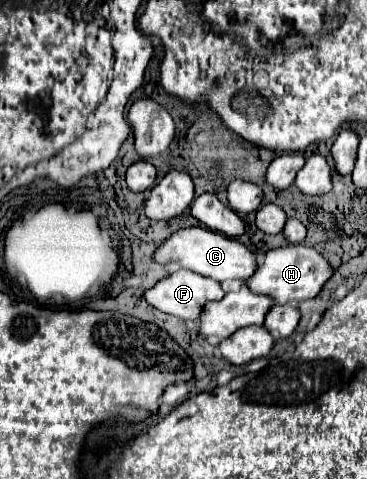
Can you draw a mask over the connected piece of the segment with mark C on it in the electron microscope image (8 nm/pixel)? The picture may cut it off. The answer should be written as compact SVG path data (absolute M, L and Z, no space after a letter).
M184 227L174 231L168 239L164 239L152 257L160 265L176 263L182 269L190 269L204 277L226 281L226 279L248 279L256 269L256 259L250 249L246 249L238 239L226 237L222 233L214 233L206 227Z

